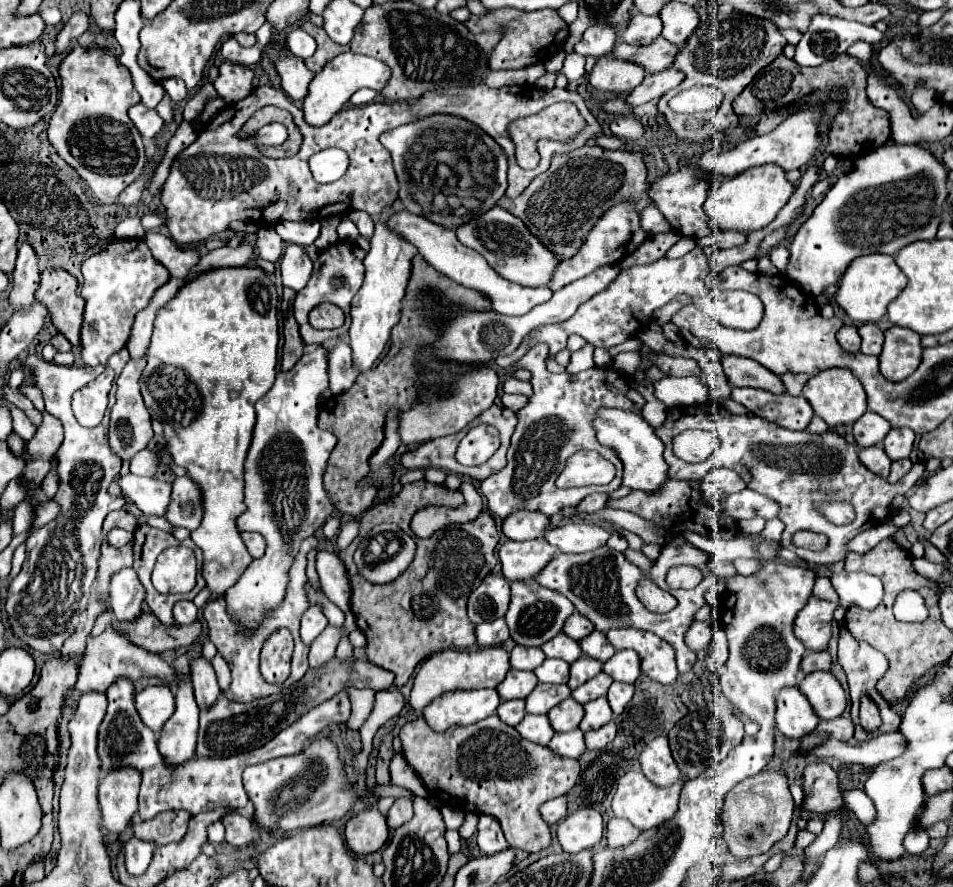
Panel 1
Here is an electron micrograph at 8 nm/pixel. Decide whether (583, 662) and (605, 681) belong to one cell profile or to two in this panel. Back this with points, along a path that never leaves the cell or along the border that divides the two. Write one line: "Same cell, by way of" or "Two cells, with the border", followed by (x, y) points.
Two cells, with the border (571, 690), (577, 689), (578, 687), (580, 687), (580, 685), (587, 683), (588, 679), (591, 679), (592, 677), (598, 675), (598, 673), (602, 672)

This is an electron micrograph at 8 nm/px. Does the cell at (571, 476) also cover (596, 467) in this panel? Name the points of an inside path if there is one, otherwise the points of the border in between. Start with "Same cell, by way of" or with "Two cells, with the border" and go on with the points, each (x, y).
Same cell, by way of (584, 472)

